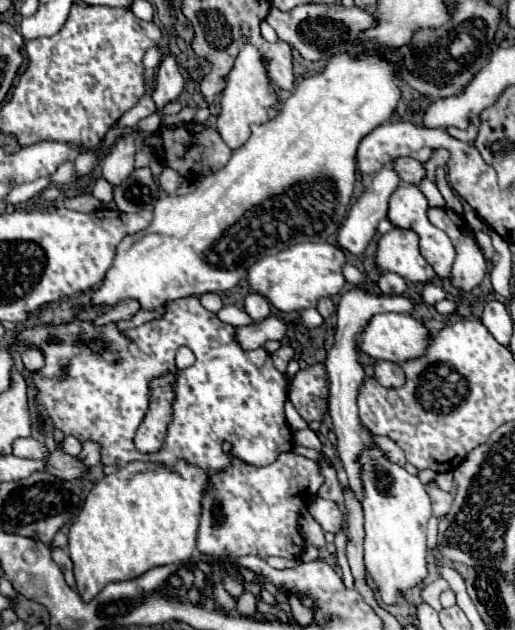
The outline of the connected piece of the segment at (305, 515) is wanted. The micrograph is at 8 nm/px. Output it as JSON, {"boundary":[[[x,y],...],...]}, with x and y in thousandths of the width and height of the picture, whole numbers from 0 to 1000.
{"boundary":[[[590,810],[583,816],[579,829],[583,829],[583,841],[586,841],[586,851],[590,851],[594,863],[606,863],[614,870],[621,870],[621,867],[633,863],[629,860],[629,841],[625,841],[625,835],[606,822],[606,816],[598,810]]]}

